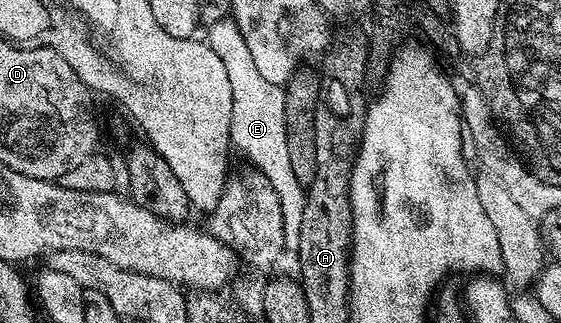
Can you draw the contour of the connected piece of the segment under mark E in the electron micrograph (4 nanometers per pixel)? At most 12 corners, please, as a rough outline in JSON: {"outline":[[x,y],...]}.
{"outline":[[233,17],[205,33],[232,84],[231,147],[276,192],[284,247],[300,244],[285,89],[260,76]]}

